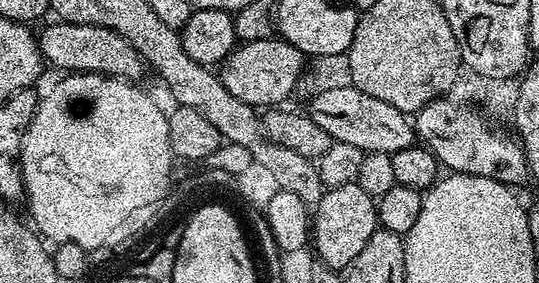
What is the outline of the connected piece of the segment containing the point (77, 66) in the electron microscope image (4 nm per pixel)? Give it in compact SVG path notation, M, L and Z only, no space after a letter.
M59 20L53 23L37 35L40 53L51 67L54 65L62 69L62 72L99 73L130 82L141 81L140 78L147 72L144 58L112 29L98 25L74 25Z

